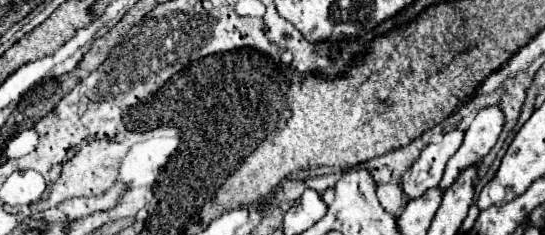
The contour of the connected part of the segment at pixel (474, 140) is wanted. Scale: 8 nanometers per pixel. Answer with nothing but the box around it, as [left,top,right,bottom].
[440,107,506,189]

